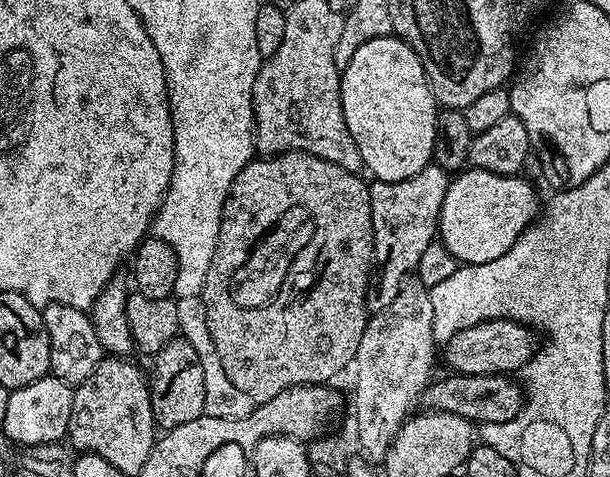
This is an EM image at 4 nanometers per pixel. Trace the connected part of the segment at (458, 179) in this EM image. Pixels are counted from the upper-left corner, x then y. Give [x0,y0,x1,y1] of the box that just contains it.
[437,168,541,264]

